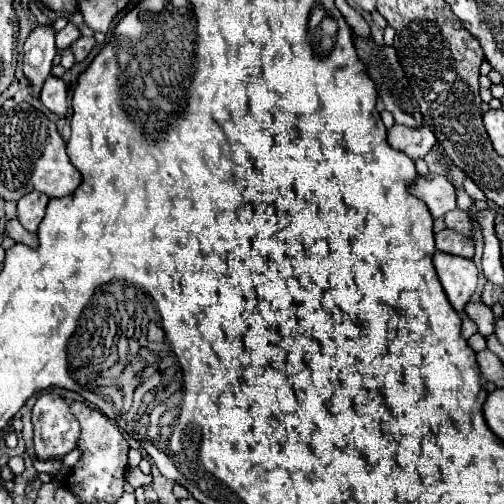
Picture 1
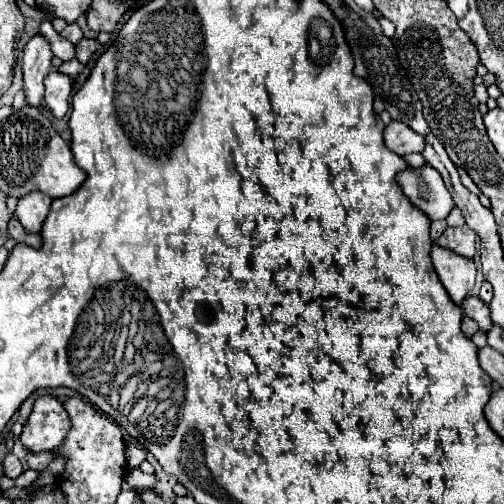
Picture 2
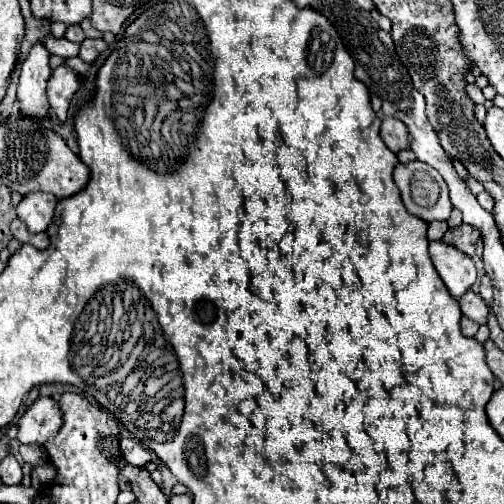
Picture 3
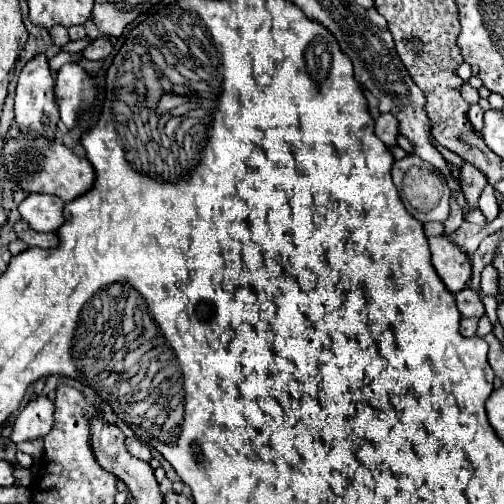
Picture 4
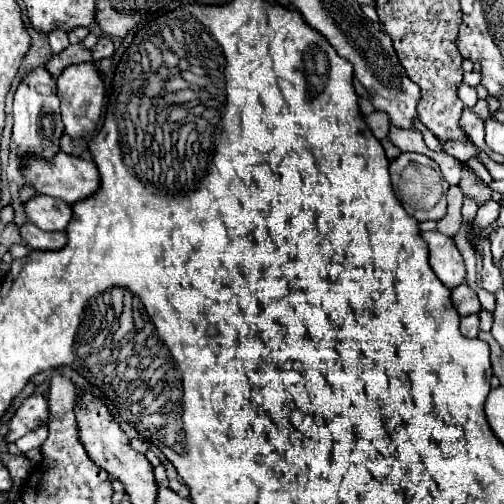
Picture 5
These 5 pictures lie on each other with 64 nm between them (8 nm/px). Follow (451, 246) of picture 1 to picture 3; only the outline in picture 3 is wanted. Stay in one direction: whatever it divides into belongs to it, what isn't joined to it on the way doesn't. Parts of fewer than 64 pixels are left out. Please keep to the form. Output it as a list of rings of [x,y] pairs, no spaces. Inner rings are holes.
[[[462,224],[458,228],[450,228],[442,238],[442,242],[458,248],[460,252],[464,252],[468,256],[474,256],[478,240],[480,240],[480,230],[468,226],[468,224]]]

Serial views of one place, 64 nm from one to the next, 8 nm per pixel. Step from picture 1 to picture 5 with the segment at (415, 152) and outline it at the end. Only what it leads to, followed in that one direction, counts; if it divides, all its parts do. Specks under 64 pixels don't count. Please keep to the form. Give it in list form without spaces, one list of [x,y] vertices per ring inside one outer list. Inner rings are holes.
[[[372,112],[372,114],[366,114],[364,116],[364,122],[370,126],[372,134],[378,138],[378,140],[384,140],[388,136],[388,126],[390,126],[390,120],[388,120],[388,114],[384,112]]]

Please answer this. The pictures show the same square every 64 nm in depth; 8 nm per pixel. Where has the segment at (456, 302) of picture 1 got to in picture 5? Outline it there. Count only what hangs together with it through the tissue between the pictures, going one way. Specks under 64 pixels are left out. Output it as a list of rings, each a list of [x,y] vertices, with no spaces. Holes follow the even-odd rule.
[[[438,230],[420,232],[420,236],[428,242],[430,266],[434,270],[434,274],[438,276],[438,280],[450,290],[460,286],[464,282],[466,268],[464,268],[464,260],[460,256],[454,240],[440,234]]]

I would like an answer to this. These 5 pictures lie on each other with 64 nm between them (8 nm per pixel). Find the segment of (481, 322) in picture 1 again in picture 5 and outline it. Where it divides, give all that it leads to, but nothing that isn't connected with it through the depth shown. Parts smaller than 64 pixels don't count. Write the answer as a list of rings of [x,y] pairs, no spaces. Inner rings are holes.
[[[460,284],[460,286],[456,286],[452,290],[452,304],[454,304],[454,308],[458,310],[460,316],[468,316],[468,314],[478,314],[480,312],[478,296],[466,284]]]

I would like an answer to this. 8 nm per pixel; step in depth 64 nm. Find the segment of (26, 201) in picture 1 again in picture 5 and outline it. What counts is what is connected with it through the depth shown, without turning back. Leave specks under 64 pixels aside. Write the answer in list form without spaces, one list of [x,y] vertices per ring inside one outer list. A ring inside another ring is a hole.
[[[36,196],[28,200],[24,208],[28,220],[42,230],[66,230],[72,218],[72,208],[66,202],[50,196]]]

